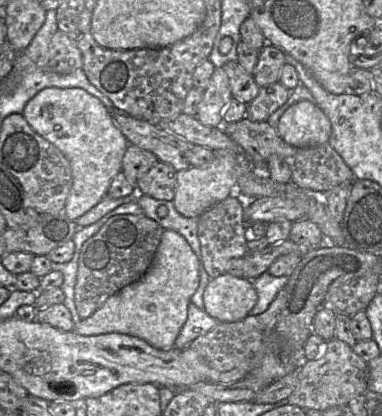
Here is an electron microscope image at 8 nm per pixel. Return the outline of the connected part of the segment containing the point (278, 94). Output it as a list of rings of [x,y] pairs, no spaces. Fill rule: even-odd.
[[[277,82],[260,87],[258,95],[247,105],[246,118],[254,122],[266,122],[290,95],[290,90]]]

